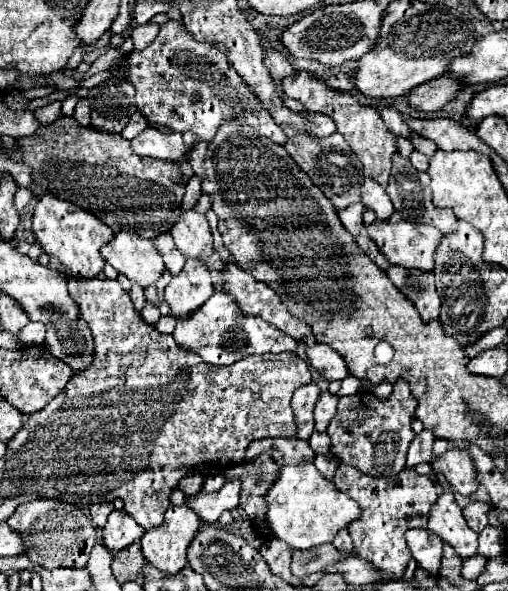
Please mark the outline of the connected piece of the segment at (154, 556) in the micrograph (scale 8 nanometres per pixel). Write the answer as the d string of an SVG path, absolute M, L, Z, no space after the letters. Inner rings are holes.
M186 505L170 507L160 527L144 533L140 545L146 561L168 575L176 575L188 565L186 549L200 527L200 519Z

